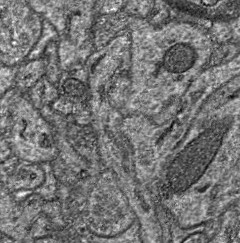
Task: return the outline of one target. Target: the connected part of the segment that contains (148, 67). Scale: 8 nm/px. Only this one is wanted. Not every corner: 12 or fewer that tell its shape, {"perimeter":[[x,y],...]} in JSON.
{"perimeter":[[128,16],[122,110],[163,124],[216,44],[208,25]]}

